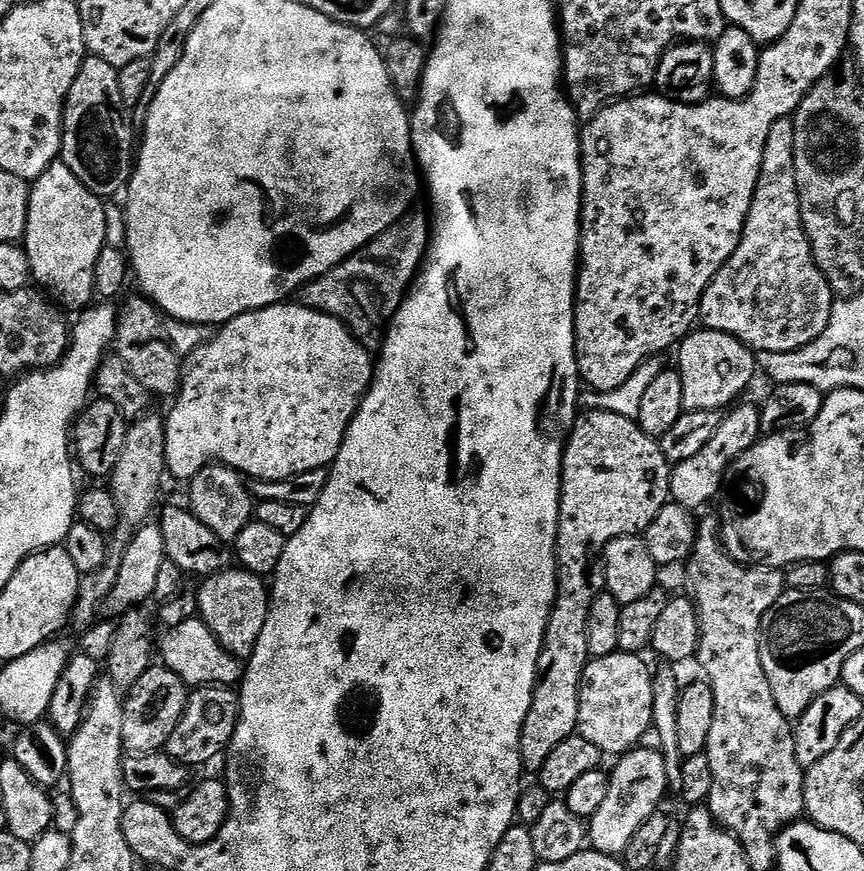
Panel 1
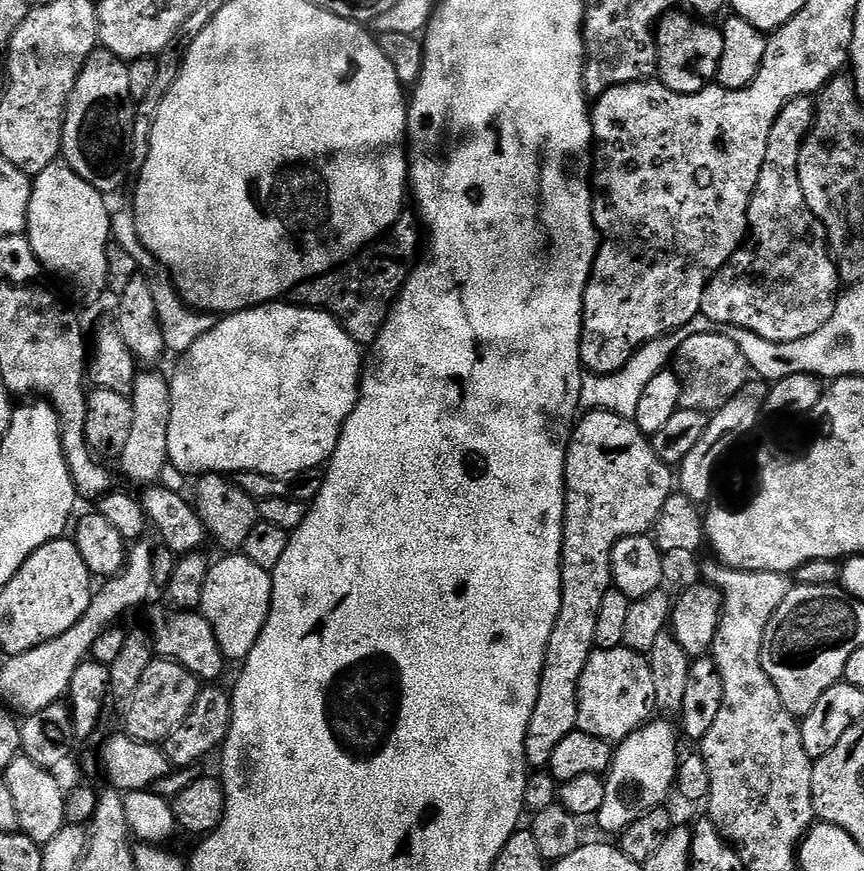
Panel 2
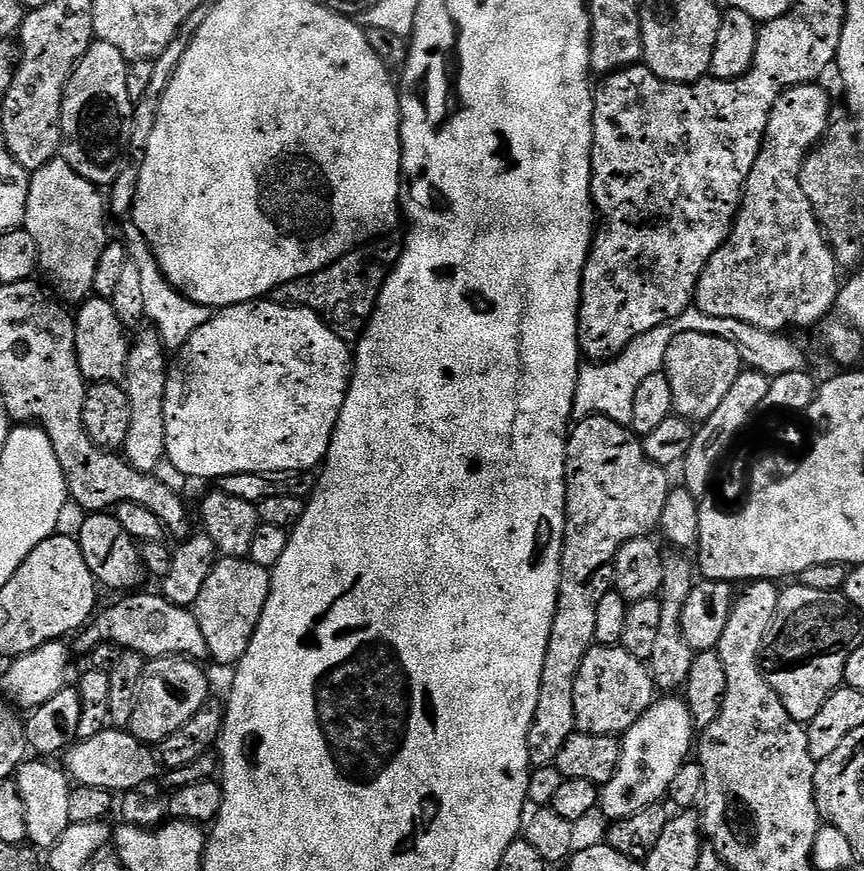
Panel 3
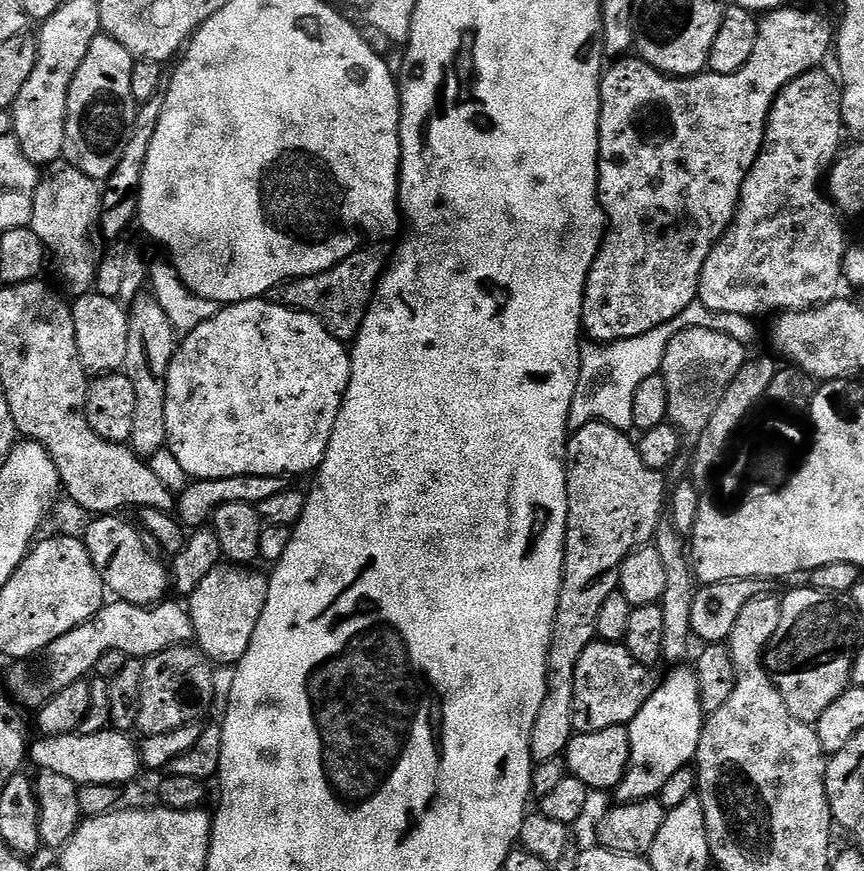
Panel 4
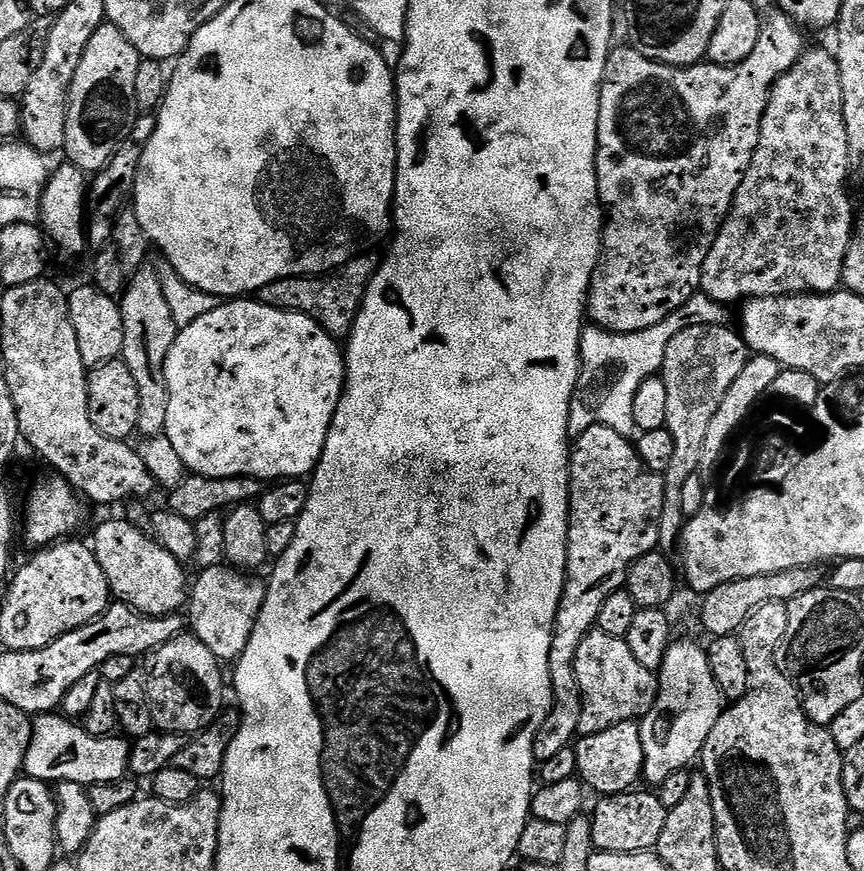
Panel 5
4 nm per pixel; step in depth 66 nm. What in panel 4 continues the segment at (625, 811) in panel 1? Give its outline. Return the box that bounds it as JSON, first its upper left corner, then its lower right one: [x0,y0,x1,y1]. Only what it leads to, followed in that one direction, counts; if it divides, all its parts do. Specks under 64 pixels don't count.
[614,666,706,802]

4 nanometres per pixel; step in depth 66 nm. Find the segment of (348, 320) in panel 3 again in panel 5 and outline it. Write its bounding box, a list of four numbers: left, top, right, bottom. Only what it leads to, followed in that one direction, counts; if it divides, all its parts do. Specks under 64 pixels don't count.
[258,254,377,338]

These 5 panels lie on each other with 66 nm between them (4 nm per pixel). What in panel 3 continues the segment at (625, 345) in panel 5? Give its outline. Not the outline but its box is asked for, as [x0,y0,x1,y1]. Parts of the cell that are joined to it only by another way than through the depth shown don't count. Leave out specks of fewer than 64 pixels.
[573,310,806,426]

